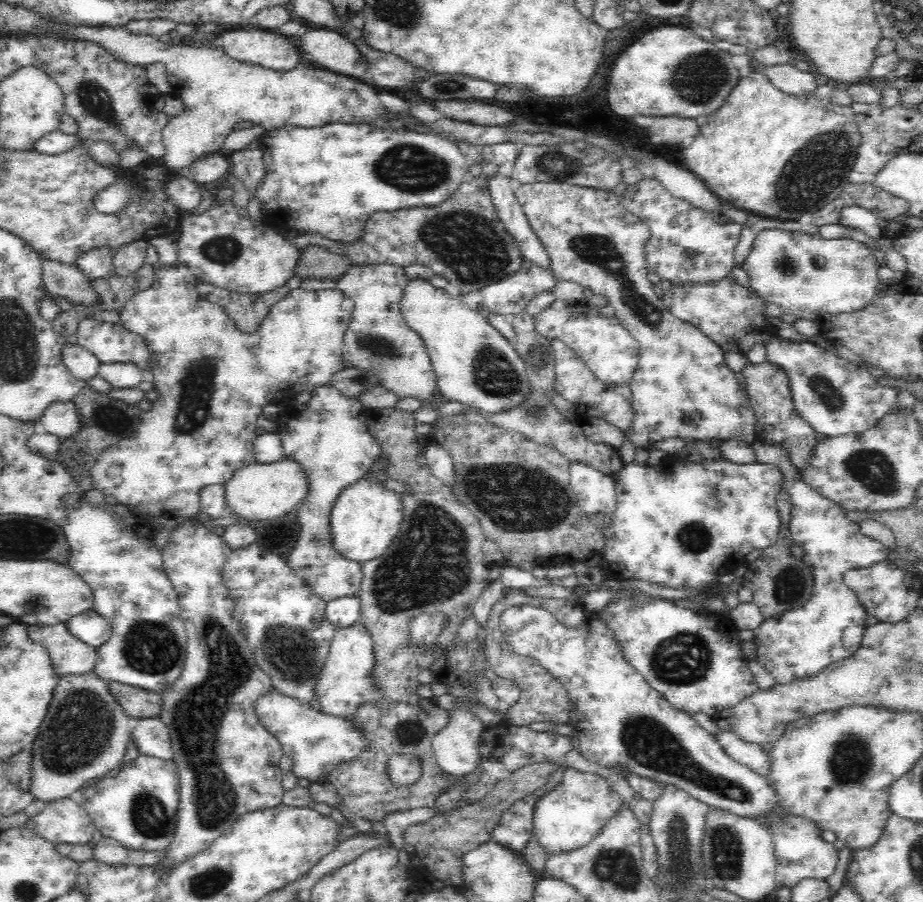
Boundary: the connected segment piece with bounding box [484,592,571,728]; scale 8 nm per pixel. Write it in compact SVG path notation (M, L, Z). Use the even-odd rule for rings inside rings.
M508 592L508 596L503 597L493 608L488 620L488 628L486 628L485 640L485 660L486 666L492 669L492 672L498 678L504 678L516 683L520 687L520 696L518 702L509 708L505 708L505 722L514 726L528 726L531 722L555 721L558 726L570 723L568 710L571 707L570 695L568 689L564 687L564 683L558 677L552 675L538 659L530 655L522 655L510 647L510 643L506 641L500 620L502 614L507 608L524 604L524 594L520 592Z

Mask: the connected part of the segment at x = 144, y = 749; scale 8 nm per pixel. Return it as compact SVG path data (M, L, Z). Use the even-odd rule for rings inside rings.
M158 717L135 721L131 740L139 746L140 754L162 759L173 758L169 730Z

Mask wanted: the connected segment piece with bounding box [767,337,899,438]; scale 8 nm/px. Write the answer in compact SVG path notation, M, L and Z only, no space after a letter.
M775 337L768 348L768 363L786 369L790 377L793 403L798 414L821 438L864 434L897 406L899 392L881 386L877 378L857 363L838 358L811 342L796 343Z

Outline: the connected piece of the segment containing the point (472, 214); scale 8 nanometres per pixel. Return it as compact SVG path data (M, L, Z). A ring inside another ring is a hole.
M484 171L475 177L467 177L457 188L450 200L442 202L440 206L432 208L412 208L395 210L392 212L378 212L372 214L366 222L366 234L360 242L345 244L347 258L352 264L374 266L376 264L391 264L400 268L419 264L429 268L432 273L448 279L452 286L458 288L460 297L479 290L482 286L500 282L516 272L522 270L524 262L522 253L516 245L512 235L504 228L498 211L494 207L490 195L489 176L491 173Z

